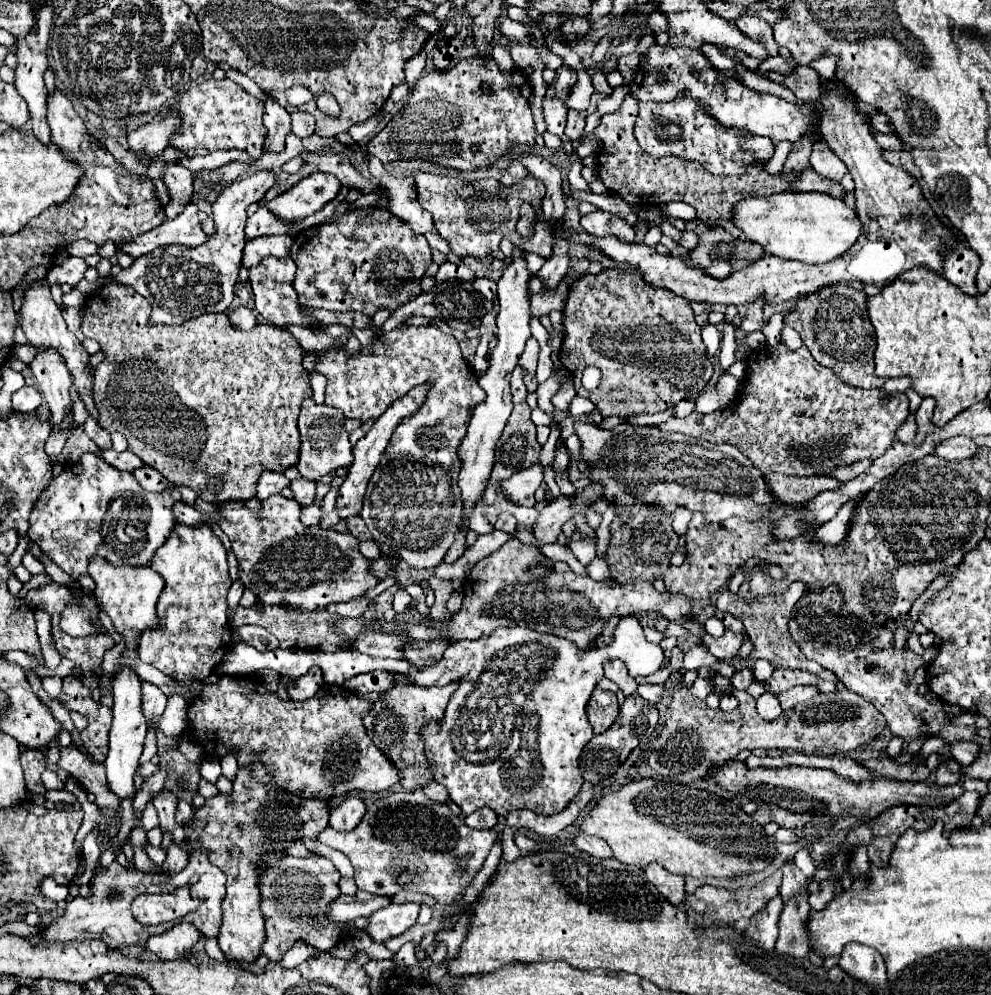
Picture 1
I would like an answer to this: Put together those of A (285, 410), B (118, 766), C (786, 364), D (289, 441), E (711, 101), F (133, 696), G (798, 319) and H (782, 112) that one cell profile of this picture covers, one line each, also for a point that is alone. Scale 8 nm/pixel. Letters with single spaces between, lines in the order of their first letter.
A D
B F
C
E H
G

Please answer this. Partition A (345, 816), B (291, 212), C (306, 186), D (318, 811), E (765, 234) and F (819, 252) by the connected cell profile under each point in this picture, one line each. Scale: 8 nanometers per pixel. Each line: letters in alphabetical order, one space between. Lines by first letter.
A
B C
D
E F

